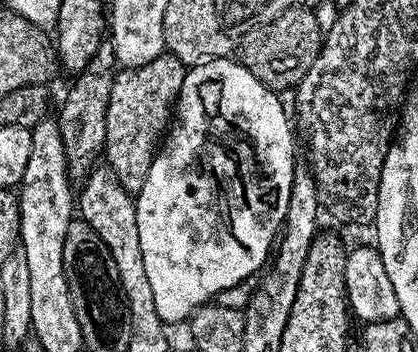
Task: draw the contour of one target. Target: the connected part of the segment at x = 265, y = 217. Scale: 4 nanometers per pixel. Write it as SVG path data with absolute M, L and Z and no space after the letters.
M211 59L203 61L201 65L193 66L187 72L184 83L182 84L182 90L176 102L176 120L169 126L168 136L165 138L164 144L155 152L154 162L148 171L148 179L144 179L144 187L136 194L136 227L140 227L140 251L144 251L144 271L148 274L148 287L152 287L152 299L156 299L156 311L164 323L182 320L182 322L185 322L200 306L213 302L220 291L235 287L242 280L254 275L257 269L268 261L269 247L276 241L286 219L288 195L292 191L292 179L294 178L294 166L296 164L296 158L294 158L294 133L290 130L290 121L286 118L286 109L282 106L282 101L278 97L281 96L275 90L269 89L264 83L260 83L260 79L253 77L241 63L234 59Z

